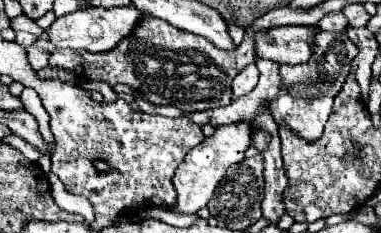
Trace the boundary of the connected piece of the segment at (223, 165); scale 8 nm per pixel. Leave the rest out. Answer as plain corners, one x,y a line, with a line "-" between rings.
244,121
244,123
216,127
216,133
212,137
206,137
200,145
190,149
174,175
174,187
178,191
176,211
198,213
202,207
206,207
220,179
226,175
226,169
232,163
240,163
244,159
244,151
248,145
250,145
250,123

